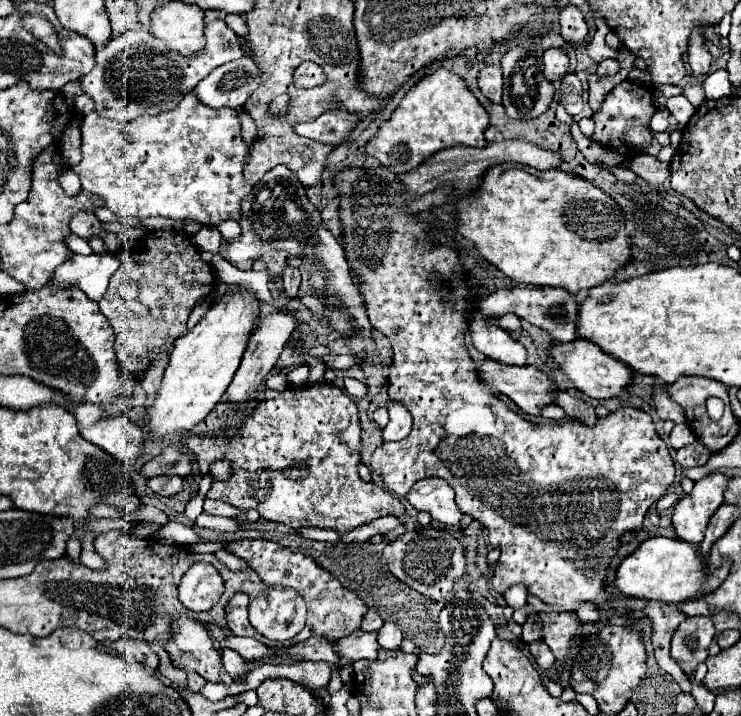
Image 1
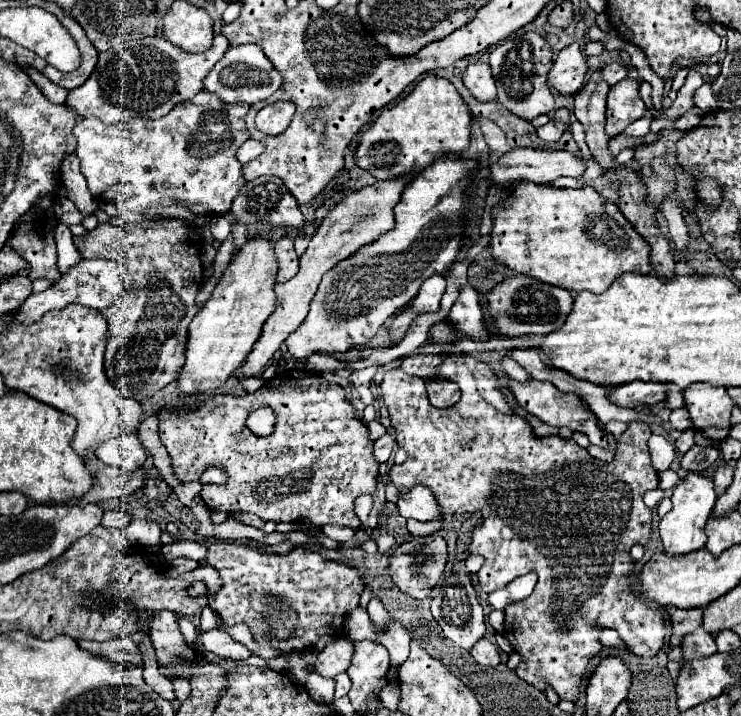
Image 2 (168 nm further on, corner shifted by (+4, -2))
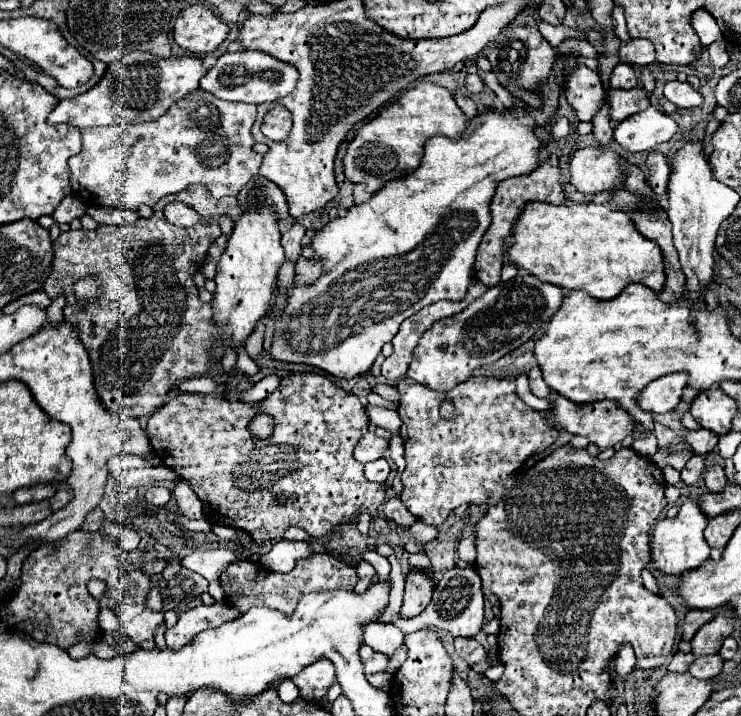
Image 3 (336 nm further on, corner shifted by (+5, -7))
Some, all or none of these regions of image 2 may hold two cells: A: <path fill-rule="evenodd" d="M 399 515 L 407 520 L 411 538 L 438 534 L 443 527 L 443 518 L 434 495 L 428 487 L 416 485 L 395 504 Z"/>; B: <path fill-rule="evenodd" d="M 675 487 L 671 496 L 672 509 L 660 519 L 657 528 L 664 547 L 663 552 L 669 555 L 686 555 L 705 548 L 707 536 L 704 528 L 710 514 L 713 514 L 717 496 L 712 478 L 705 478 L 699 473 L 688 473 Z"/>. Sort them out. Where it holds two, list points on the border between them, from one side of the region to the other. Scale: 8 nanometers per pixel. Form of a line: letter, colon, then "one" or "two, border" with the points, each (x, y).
A: two, border (441, 517), (436, 517), (429, 521), (418, 521), (413, 518), (407, 520)
B: one

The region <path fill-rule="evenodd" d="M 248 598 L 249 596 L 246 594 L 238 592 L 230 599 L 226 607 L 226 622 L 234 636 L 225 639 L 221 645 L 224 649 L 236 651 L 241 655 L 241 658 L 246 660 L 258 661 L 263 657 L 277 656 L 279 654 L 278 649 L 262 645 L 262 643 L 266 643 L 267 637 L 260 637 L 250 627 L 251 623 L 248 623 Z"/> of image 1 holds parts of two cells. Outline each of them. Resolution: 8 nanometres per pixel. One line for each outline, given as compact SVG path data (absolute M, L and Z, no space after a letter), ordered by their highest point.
M236 593L232 599L230 599L228 606L226 607L226 622L230 627L234 636L253 637L260 641L260 643L266 643L267 637L260 637L252 627L251 623L248 623L248 598L244 593Z
M233 636L229 639L225 639L221 645L223 648L236 651L241 655L243 659L250 659L258 661L263 657L272 658L279 654L279 650L269 647L268 645L262 645L260 641L253 639L253 637Z

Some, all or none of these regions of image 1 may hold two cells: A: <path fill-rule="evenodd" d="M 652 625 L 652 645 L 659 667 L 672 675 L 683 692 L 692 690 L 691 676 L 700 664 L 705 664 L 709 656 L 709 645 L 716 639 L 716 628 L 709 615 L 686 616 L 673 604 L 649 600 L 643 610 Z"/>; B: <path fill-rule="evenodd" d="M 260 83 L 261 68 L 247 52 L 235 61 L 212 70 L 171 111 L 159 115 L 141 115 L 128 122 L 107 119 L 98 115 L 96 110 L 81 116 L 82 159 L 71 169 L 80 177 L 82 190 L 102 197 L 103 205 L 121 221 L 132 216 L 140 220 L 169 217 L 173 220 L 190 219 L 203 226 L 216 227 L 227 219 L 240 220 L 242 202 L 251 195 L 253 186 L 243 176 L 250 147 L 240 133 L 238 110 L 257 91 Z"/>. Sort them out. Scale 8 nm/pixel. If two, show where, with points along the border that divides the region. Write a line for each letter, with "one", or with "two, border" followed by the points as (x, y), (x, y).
A: two, border (687, 616), (673, 632), (670, 639), (669, 655), (689, 678)
B: two, border (193, 92), (201, 102), (211, 108), (228, 107), (237, 111)

